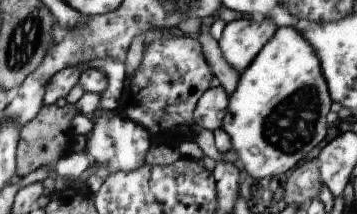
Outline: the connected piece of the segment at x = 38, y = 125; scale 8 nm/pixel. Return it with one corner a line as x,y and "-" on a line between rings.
55,104
42,106
33,120
27,122
20,130
20,140
16,150
16,174
24,177
41,166
49,166
51,162
57,162
62,156
71,154
71,144
77,135
71,128
71,120
77,116
77,108
74,104
66,104
59,107

